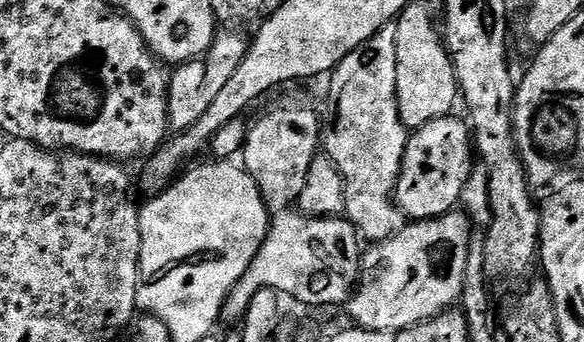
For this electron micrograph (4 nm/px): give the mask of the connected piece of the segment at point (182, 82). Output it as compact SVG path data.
M219 32L201 60L179 64L173 70L175 73L168 77L166 116L171 130L191 129L196 123L196 119L200 119L200 115L204 115L204 111L208 111L208 103L212 103L212 99L216 99L216 95L220 95L220 91L224 91L228 79L232 79L232 74L236 72L236 67L240 67L240 59L244 59L248 41L247 38L244 39L238 34L241 32L230 32L234 33Z

